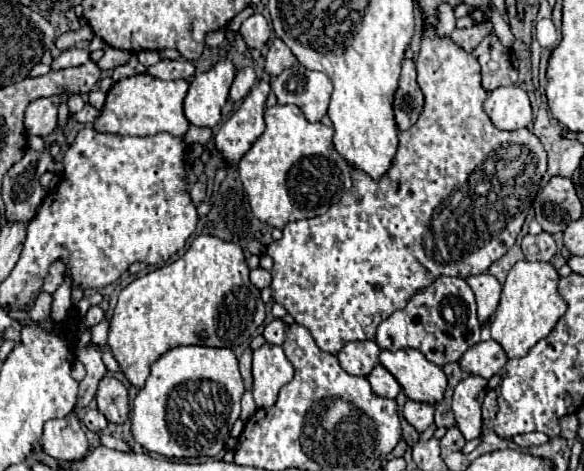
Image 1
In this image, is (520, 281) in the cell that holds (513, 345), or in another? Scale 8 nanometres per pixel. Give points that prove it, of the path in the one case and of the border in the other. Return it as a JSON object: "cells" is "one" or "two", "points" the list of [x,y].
{"cells":"one","points":[[527,314],[530,292]]}

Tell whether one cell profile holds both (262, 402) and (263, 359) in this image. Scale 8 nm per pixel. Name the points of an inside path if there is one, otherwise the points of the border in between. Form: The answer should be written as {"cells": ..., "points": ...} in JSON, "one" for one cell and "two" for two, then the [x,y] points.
{"cells":"one","points":[[256,375]]}

